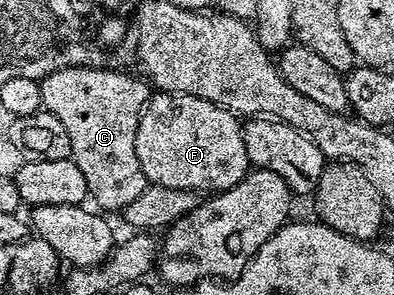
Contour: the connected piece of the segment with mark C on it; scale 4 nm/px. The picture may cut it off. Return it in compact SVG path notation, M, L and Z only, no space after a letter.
M85 63L70 66L42 79L41 108L56 115L56 119L64 123L70 140L70 157L84 175L89 200L91 202L94 200L93 204L102 211L107 211L106 209L124 211L128 203L134 202L140 191L144 191L148 184L144 167L140 167L140 159L136 159L136 127L140 123L140 115L147 101L152 96L152 89L141 76L133 77L132 74L121 73L118 69L93 69L91 65Z

